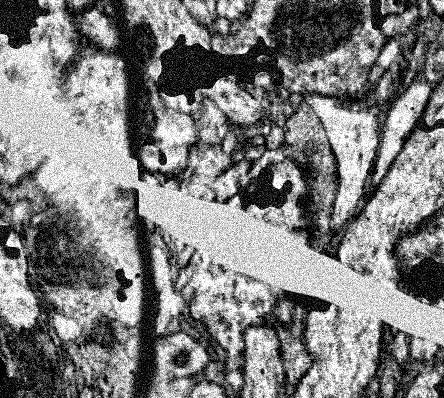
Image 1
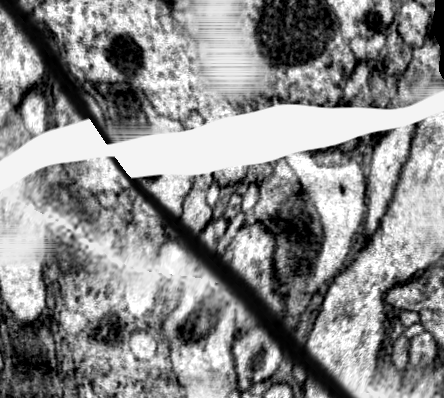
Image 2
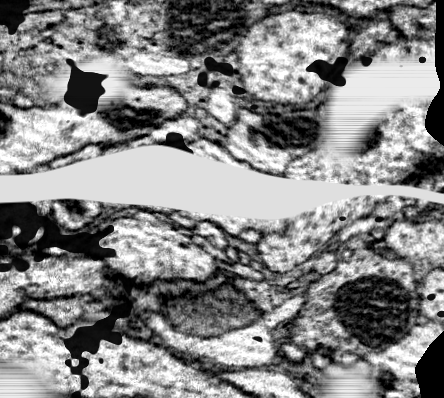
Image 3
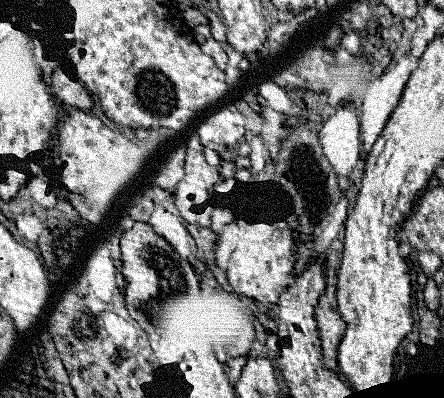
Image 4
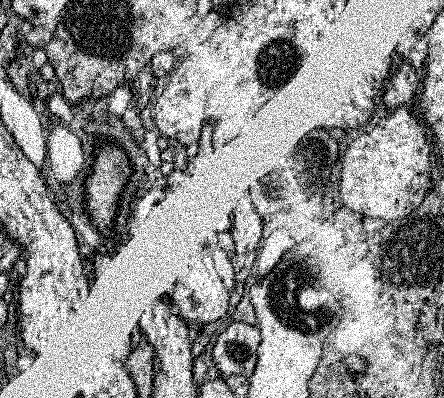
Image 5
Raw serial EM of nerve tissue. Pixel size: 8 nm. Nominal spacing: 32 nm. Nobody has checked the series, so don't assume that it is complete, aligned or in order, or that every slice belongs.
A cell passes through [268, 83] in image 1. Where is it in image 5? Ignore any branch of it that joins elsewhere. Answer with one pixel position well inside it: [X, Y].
[162, 62]

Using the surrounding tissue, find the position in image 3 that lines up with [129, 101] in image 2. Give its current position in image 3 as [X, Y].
[310, 133]

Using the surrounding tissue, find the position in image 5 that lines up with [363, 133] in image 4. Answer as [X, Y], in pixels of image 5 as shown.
[43, 153]

